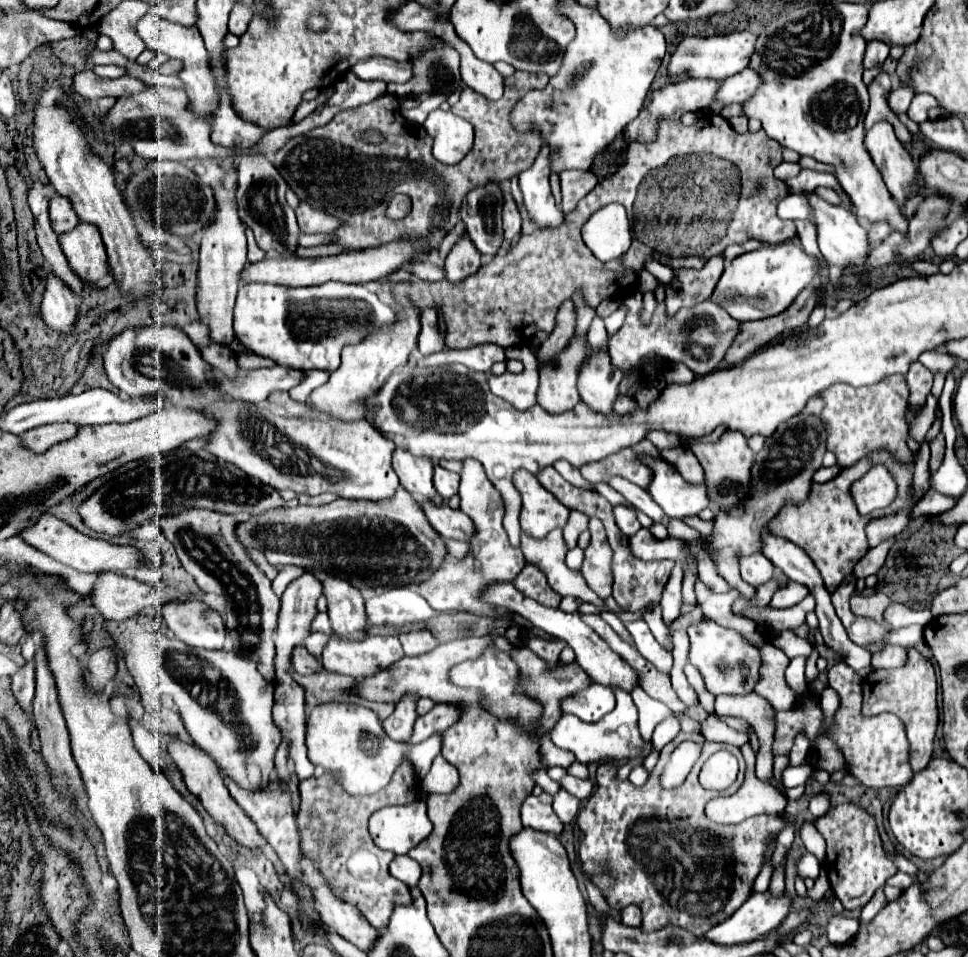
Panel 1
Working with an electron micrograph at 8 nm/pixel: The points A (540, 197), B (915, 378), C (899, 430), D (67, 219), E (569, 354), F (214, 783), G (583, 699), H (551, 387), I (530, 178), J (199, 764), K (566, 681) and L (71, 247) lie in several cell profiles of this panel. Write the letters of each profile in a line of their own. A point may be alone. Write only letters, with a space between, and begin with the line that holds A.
A I
B
C
D
E H
F J
G
K
L

